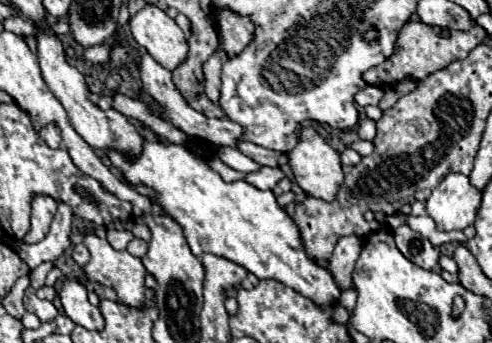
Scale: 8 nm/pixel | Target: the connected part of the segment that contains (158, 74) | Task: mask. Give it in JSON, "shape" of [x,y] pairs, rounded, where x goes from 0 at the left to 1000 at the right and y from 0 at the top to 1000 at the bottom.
{"shape":[[[303,155],[283,172],[283,213],[287,213],[291,259],[331,312],[331,324],[339,335],[339,353],[352,370],[368,376],[384,399],[417,405],[417,411],[429,411],[437,423],[465,423],[465,429],[478,429],[482,423],[486,394],[490,394],[490,370],[482,359],[474,359],[470,347],[461,347],[461,341],[453,341],[453,347],[425,347],[413,329],[388,318],[388,306],[380,306],[380,294],[372,294],[372,277],[364,271],[364,259],[356,259],[356,242],[348,236],[348,207],[331,201]]]}

